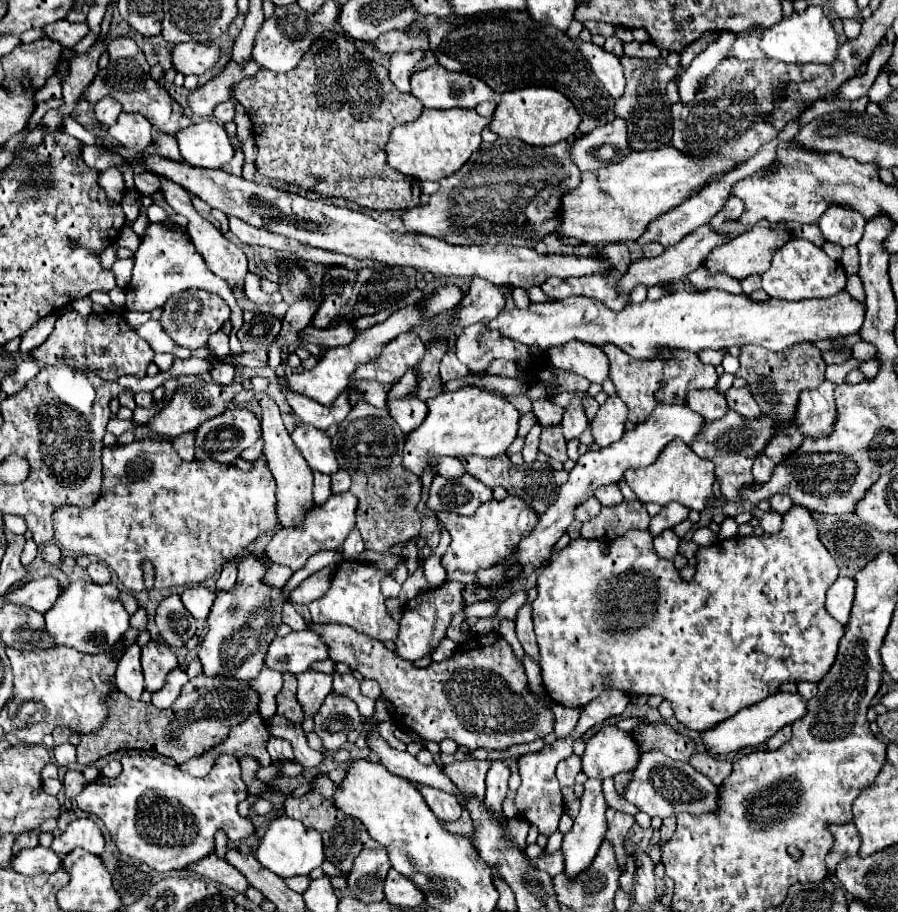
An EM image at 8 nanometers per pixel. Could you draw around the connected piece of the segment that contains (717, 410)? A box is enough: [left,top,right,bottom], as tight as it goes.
[686,390,726,422]

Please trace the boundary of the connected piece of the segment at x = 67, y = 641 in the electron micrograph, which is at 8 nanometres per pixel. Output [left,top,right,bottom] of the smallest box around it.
[44,582,130,654]

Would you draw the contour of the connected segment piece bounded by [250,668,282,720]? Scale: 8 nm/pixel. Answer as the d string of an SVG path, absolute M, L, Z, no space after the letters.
M264 668L260 676L250 684L260 694L260 714L268 720L276 714L276 696L282 690L282 674Z

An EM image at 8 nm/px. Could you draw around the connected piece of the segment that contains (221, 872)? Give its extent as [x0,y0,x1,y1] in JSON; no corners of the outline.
[186,854,248,892]

